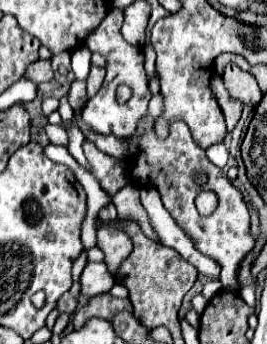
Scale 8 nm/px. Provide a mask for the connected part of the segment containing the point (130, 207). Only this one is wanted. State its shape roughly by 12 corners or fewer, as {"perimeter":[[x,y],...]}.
{"perimeter":[[129,183],[113,195],[119,217],[135,219],[147,237],[157,239],[139,189]]}

